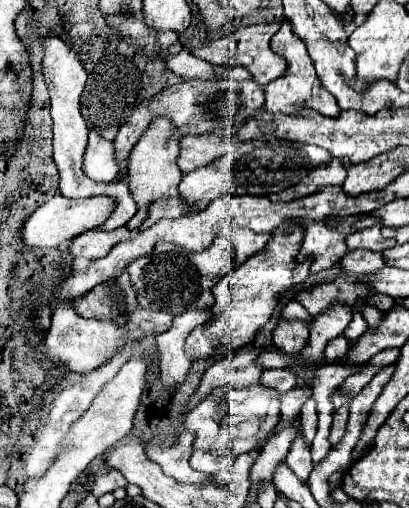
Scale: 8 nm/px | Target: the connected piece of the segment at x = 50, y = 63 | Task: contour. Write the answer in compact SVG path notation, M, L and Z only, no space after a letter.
M47 36L47 40L43 42L43 78L47 82L47 90L51 96L51 118L53 118L53 160L59 168L61 174L61 184L59 184L59 192L67 198L89 198L89 196L111 196L117 200L117 208L115 212L107 218L105 224L111 224L111 228L119 228L125 226L137 212L137 206L129 194L127 182L113 182L113 184L103 184L103 182L93 182L91 178L87 178L81 170L83 164L83 152L87 146L87 124L81 116L79 110L79 98L81 92L85 88L87 82L87 72L83 68L83 64L79 62L79 58L75 56L75 52L57 36Z

